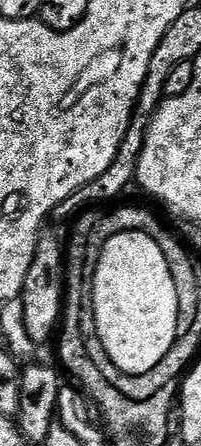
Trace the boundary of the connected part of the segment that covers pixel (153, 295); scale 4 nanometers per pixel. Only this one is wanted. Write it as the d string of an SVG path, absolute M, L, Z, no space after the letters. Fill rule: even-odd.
M121 232L104 246L94 279L92 324L98 329L105 359L119 372L128 376L148 374L172 350L178 337L178 295L172 270L164 258L164 250L146 232Z

